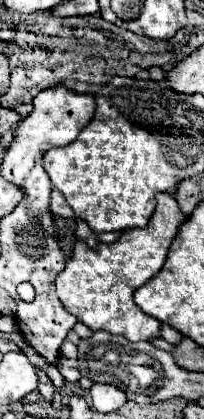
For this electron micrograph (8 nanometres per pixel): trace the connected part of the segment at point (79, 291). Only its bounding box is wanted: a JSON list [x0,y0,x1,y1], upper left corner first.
[57,192,183,342]

